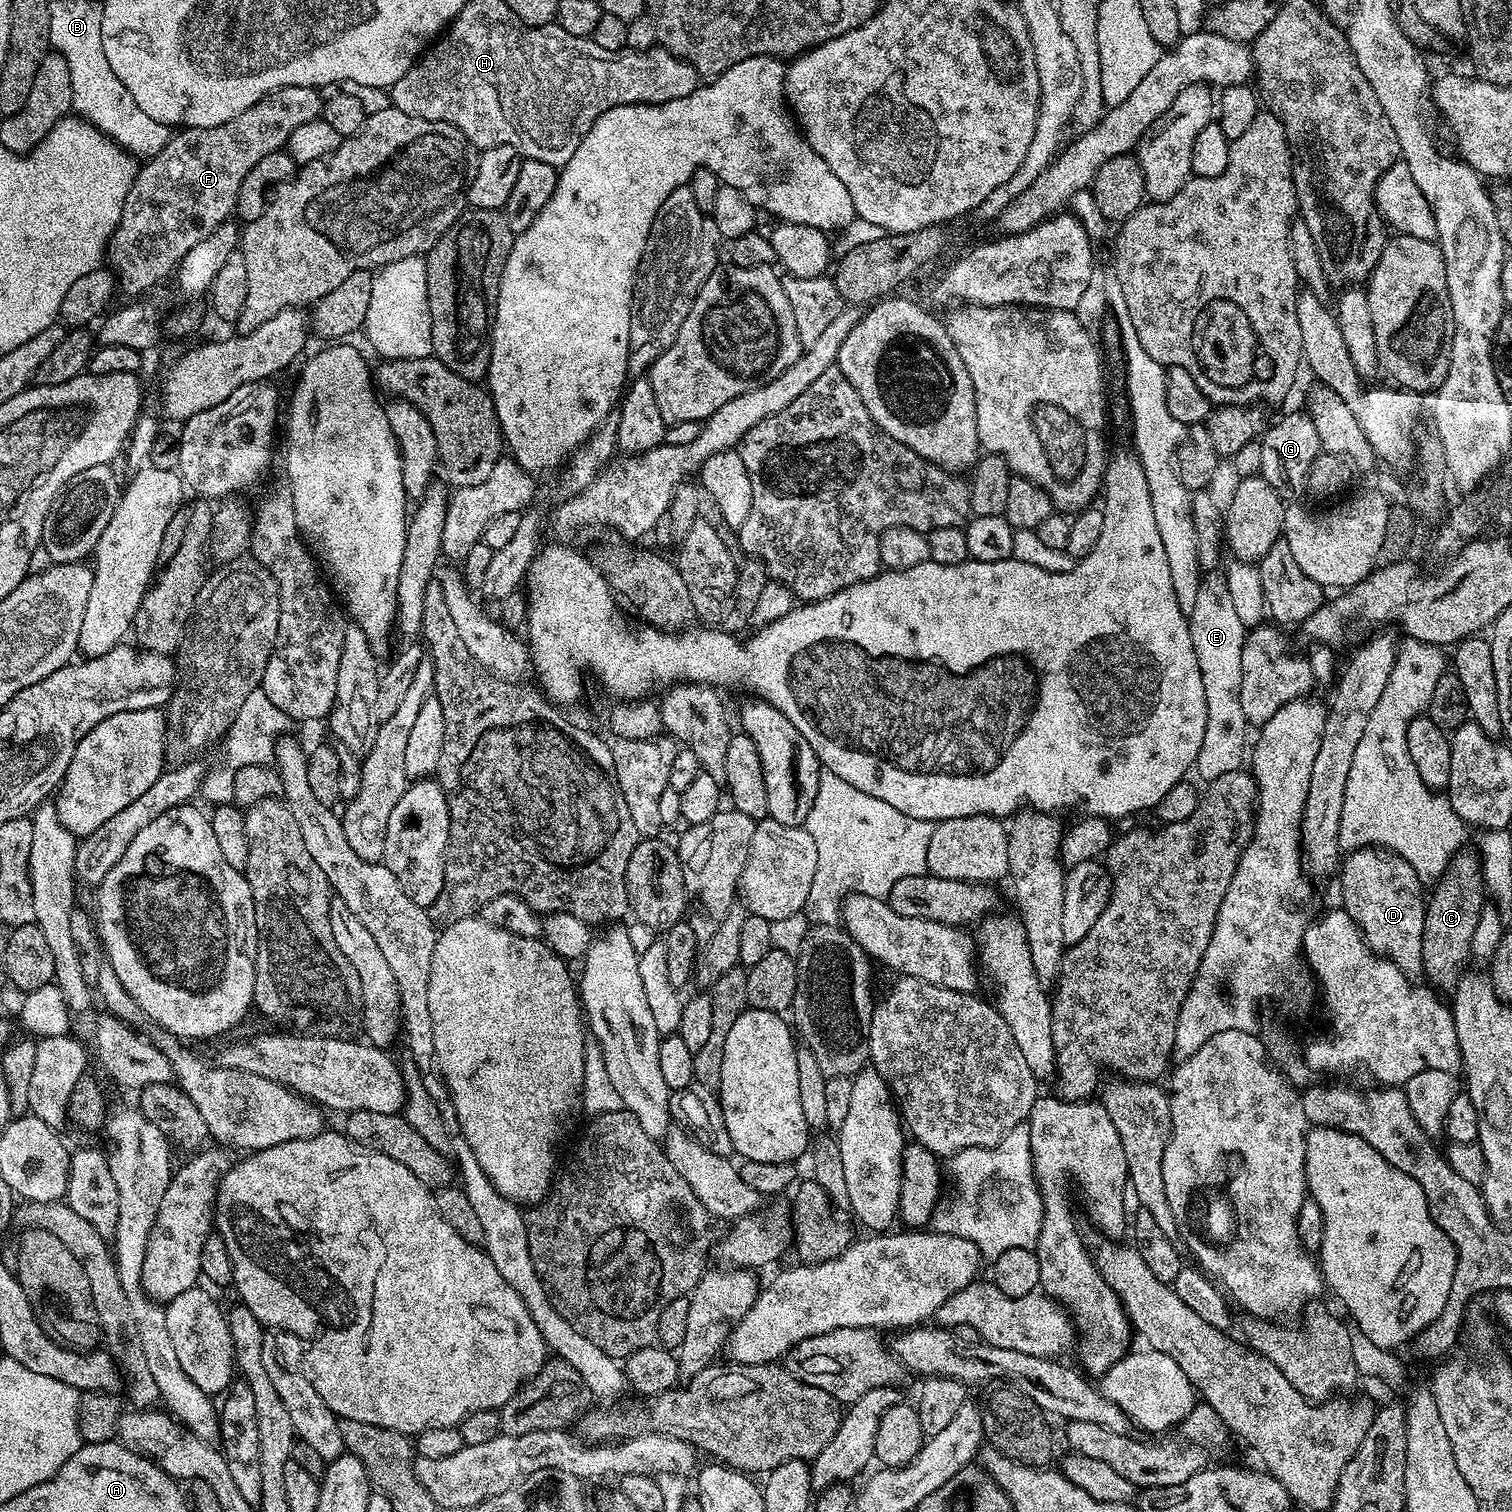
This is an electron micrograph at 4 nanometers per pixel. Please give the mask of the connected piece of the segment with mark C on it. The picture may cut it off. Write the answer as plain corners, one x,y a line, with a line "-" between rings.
1461,850
1453,856
1435,881
1436,889
1430,892
1424,905
1422,972
1428,975
1427,983
1441,993
1451,993
1459,982
1464,962
1468,962
1472,955
1471,938
1474,936
1474,928
1478,926
1479,914
1486,905
1481,857
1468,851

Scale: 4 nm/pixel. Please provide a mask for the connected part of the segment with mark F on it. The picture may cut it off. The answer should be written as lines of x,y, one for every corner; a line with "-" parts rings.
286,86
266,94
254,102
254,106
242,110
242,114
230,118
230,122
222,122
222,126
185,128
169,135
160,153
139,165
130,186
130,194
126,194
126,202
122,206
122,218
106,253
107,263
117,277
121,293
134,298
147,293
144,291
154,287
166,276
171,277
179,268
182,258
186,258
186,254
190,254
198,242
207,240
218,225
225,223
235,213
238,190
246,174
250,174
250,170
254,170
254,166
258,166
266,154
281,151
298,126
321,119
323,106
324,100
317,89

